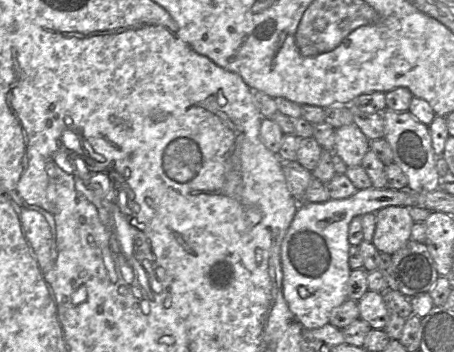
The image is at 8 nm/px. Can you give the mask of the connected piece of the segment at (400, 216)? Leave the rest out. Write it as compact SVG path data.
M388 206L376 215L376 226L372 244L378 252L394 254L410 239L414 221L410 215L410 207Z

